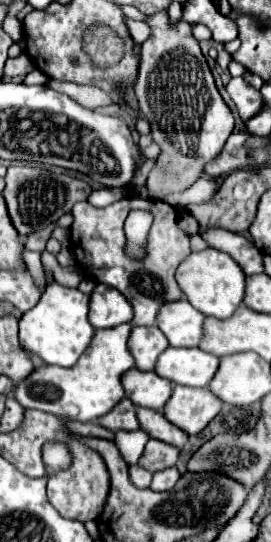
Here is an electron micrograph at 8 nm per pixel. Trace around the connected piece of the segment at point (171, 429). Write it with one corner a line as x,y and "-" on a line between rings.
138,407
138,421
140,421
140,429
144,429
152,439
164,441
178,449
182,449
184,443
188,441
188,435
176,425
172,425
160,411

